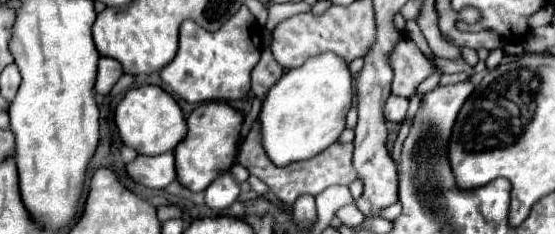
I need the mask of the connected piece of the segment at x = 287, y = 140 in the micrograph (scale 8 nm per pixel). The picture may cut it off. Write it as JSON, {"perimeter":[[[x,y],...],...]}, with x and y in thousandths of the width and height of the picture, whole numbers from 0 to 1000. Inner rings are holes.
{"perimeter":[[[584,222],[559,248],[541,291],[519,299],[483,393],[465,487],[472,530],[472,615],[497,709],[555,684],[602,615],[623,547],[623,487],[634,453],[634,316],[627,265],[609,231]]]}

